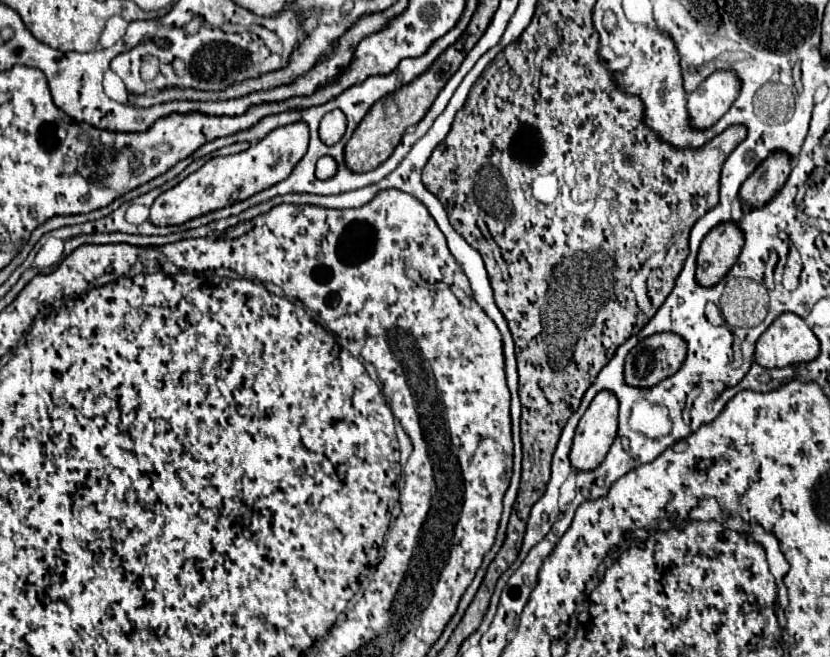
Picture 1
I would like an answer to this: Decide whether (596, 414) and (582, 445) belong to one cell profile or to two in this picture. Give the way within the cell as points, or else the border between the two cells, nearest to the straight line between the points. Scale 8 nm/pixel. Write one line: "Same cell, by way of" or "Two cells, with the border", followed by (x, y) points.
Same cell, by way of (590, 430)

